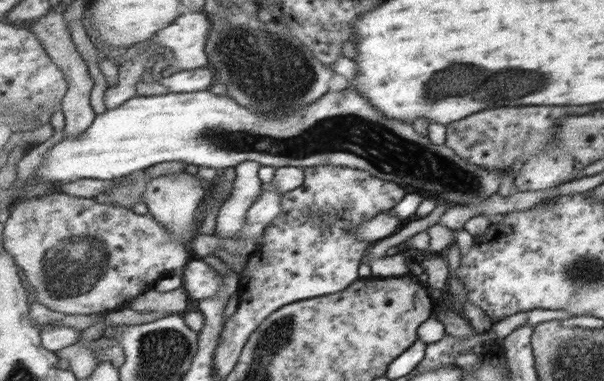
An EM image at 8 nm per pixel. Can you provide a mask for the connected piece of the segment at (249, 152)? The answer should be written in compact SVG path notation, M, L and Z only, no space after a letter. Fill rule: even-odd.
M347 87L345 90L341 91L329 91L320 100L309 105L309 107L304 107L294 114L287 114L279 116L277 114L262 114L257 110L251 109L249 106L241 105L234 97L222 96L213 93L213 91L197 91L193 93L175 93L171 92L165 95L153 95L149 97L143 97L141 95L135 95L127 103L124 103L121 107L115 109L108 109L105 113L99 114L95 123L92 127L88 129L82 135L77 137L65 136L61 142L56 144L52 149L50 149L46 156L46 161L43 166L38 169L38 174L31 178L26 179L22 182L25 186L33 182L49 182L50 184L64 185L69 182L75 182L80 179L117 179L125 176L132 176L137 172L146 170L148 167L153 167L153 165L159 165L159 163L167 163L167 161L184 161L191 165L192 169L196 169L199 166L203 167L213 167L218 170L224 169L225 167L235 167L237 168L245 161L258 161L263 166L273 166L277 168L282 167L317 167L321 165L342 165L343 167L354 167L355 169L364 169L365 171L371 172L375 177L379 179L385 179L385 181L393 181L399 183L409 190L422 192L427 197L433 197L439 202L447 202L449 205L470 205L471 207L477 207L481 203L485 203L487 199L491 199L493 195L497 195L501 191L501 185L503 185L503 176L506 173L503 170L496 170L481 167L480 165L475 165L473 162L466 160L461 157L461 154L453 149L448 143L443 145L437 145L431 137L423 136L417 133L415 125L411 122L404 122L401 120L396 120L387 117L376 105L372 104L370 99L367 99L359 90L355 88Z

